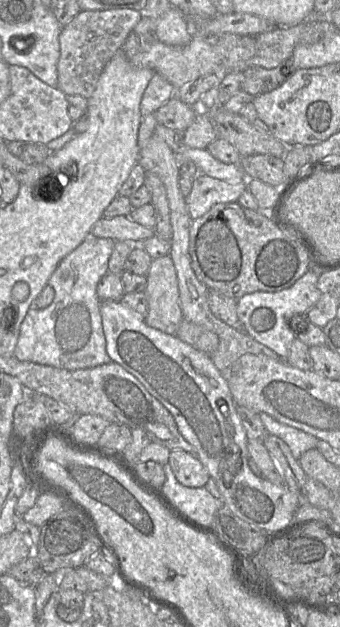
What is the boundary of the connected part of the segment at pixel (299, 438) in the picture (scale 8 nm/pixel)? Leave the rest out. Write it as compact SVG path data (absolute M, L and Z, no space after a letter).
M259 413L259 416L266 430L283 440L297 460L309 449L316 448L319 441L317 437L295 427L283 424L267 413Z

